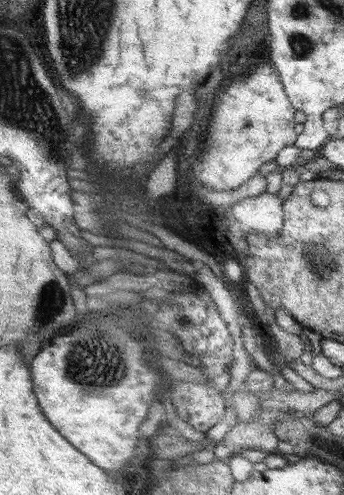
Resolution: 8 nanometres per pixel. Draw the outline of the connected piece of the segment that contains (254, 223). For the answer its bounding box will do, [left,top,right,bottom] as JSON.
[231,193,285,239]

